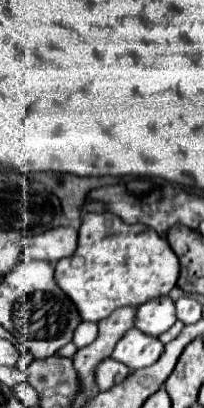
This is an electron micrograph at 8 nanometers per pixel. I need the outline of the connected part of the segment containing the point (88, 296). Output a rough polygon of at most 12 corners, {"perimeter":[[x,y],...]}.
{"perimeter":[[87,213],[55,281],[81,321],[175,287],[151,227]]}

